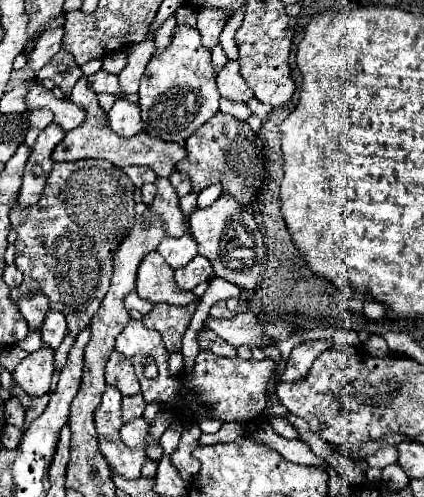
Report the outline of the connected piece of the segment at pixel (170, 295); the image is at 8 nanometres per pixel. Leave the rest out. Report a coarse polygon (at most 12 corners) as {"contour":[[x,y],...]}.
{"contour":[[149,253],[137,289],[151,303],[189,305],[193,293],[175,293],[173,269]]}

